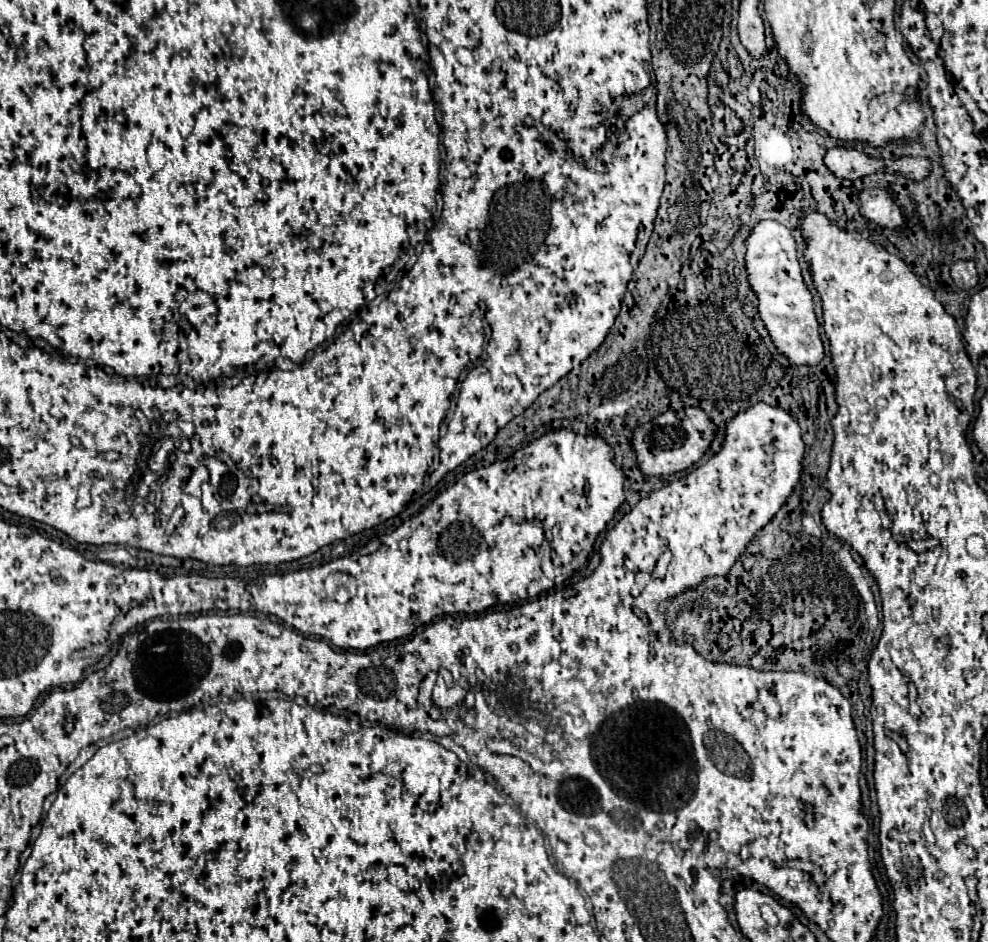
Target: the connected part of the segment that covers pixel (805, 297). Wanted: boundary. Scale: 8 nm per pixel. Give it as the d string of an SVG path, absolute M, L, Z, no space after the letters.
M762 220L746 240L746 270L748 282L756 292L760 304L760 318L770 332L776 348L794 364L818 364L824 358L824 344L820 340L820 324L814 312L812 292L808 290L796 254L796 240L792 230L774 220Z

